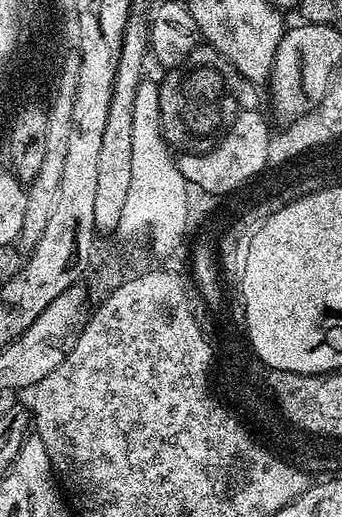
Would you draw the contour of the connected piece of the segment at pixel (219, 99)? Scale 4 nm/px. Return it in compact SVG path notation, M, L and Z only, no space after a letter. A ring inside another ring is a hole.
M199 43L182 65L160 78L161 126L166 143L177 151L205 151L233 124L239 112L229 84L238 80L233 64L208 43Z

